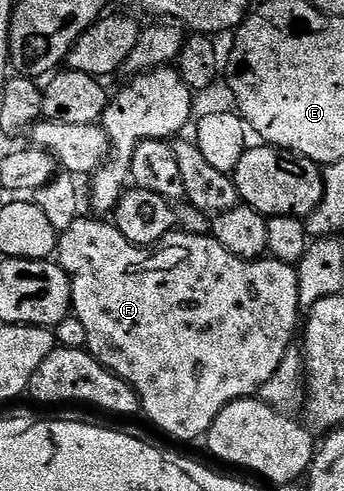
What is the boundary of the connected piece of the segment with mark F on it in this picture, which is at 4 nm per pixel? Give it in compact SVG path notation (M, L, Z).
M79 216L71 227L60 234L57 242L56 261L62 270L70 277L72 288L72 314L88 328L86 350L104 368L120 376L138 393L141 413L158 430L163 430L170 438L178 442L194 442L201 439L209 430L211 424L220 416L222 409L241 398L253 398L261 391L268 380L280 368L286 354L291 353L290 341L300 330L300 314L302 306L300 288L298 287L298 272L291 263L281 262L269 256L255 258L237 258L232 256L209 233L188 234L185 232L171 232L152 246L136 246L118 231L117 225L110 220L99 220L97 217Z

